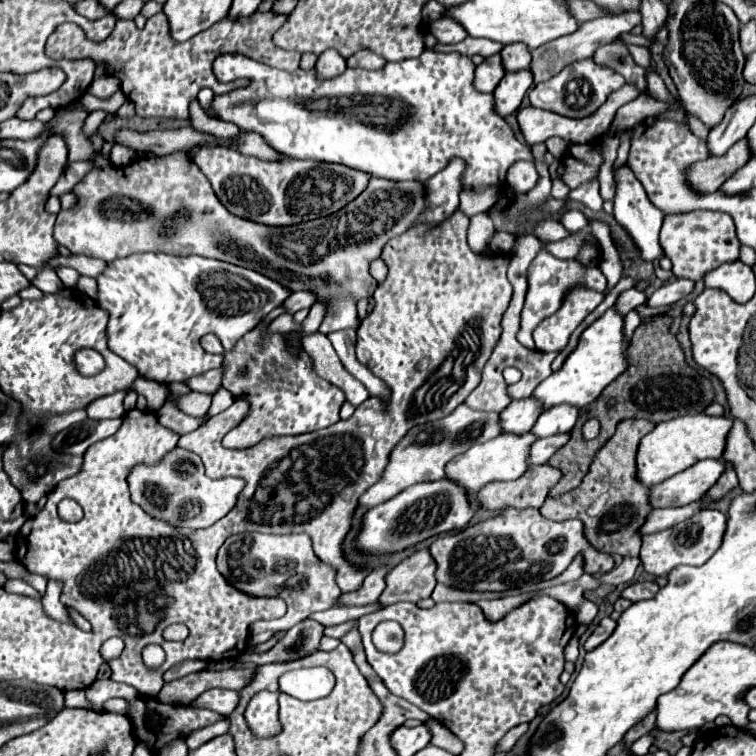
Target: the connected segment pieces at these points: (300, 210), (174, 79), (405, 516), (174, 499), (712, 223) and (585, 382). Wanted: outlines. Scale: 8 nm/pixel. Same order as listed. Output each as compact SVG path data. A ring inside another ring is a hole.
M204 146L194 154L192 160L206 174L214 194L232 214L270 226L288 226L334 214L362 194L370 180L370 174L342 164L294 158L266 162L220 146Z
M164 12L148 18L148 24L138 30L134 20L116 20L112 34L102 40L102 42L94 42L88 40L82 30L74 24L62 24L54 30L54 34L48 38L46 42L46 54L50 58L66 58L66 60L86 60L90 58L96 66L98 66L98 54L100 60L108 66L108 74L116 76L120 80L120 88L126 94L128 100L132 100L136 104L136 114L138 116L164 116L164 118L178 118L178 120L188 120L188 106L190 102L196 98L200 88L212 88L214 94L226 94L234 88L242 88L249 84L247 79L237 79L228 84L222 84L216 80L214 72L212 72L212 62L216 60L216 56L226 53L243 54L247 57L264 57L264 64L286 70L286 72L294 72L300 66L300 54L298 52L286 52L274 46L272 36L274 32L288 20L288 14L276 14L276 12L254 12L248 18L232 18L230 16L226 20L220 20L218 24L214 24L214 28L210 28L210 32L200 32L198 36L192 36L186 42L174 42L170 38L170 28L168 28L168 20L164 16Z
M450 478L412 484L400 494L396 494L394 498L366 512L362 532L358 534L358 540L356 540L356 548L362 552L374 552L374 554L390 554L396 550L404 550L430 536L466 528L470 518L478 512L478 508L480 504L470 502L466 488L462 488L460 484L454 484L454 480Z
M174 448L160 462L152 466L148 464L132 466L128 476L132 502L142 506L144 512L148 512L154 518L170 520L174 526L186 526L192 530L208 528L210 524L226 516L226 512L234 508L236 498L244 490L244 486L246 482L242 478L220 478L220 480L208 478L204 474L204 464L200 456L182 448Z
M686 212L682 216L666 216L660 232L664 254L672 260L672 272L678 278L702 280L708 272L724 262L734 262L740 256L740 240L734 236L734 222L724 212Z
M608 308L594 324L590 324L582 336L574 352L566 358L564 366L550 374L544 382L534 390L534 398L544 402L544 408L552 408L554 404L574 404L578 408L594 402L600 392L614 382L628 368L626 360L626 336L624 336L624 316L616 312L616 308Z

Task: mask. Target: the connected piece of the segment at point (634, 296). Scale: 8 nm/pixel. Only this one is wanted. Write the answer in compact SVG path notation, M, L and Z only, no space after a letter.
M626 290L624 294L622 294L622 298L618 298L618 302L616 302L616 306L618 306L618 312L622 312L622 314L628 314L632 308L636 308L636 306L640 306L640 304L646 304L646 294L644 292L638 292L638 290Z

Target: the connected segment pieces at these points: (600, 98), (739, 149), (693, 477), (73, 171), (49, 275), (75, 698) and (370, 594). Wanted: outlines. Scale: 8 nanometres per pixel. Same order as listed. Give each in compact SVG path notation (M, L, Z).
M590 58L578 60L566 66L562 72L558 72L550 80L536 84L530 90L530 106L540 110L550 110L566 118L586 118L594 114L606 102L606 98L614 90L618 90L624 82L626 80L622 80L622 76L618 76L616 72L610 72L610 68L598 68Z
M748 140L736 142L726 154L722 156L710 156L698 164L694 164L688 170L688 180L694 184L694 188L702 192L714 192L718 190L738 168L742 168L750 160L750 148Z
M724 460L696 462L694 466L664 480L662 484L652 486L652 504L654 508L690 504L698 500L698 496L704 496L704 492L710 490L724 472L726 472Z
M68 162L60 180L56 182L56 186L50 190L50 196L60 196L64 192L70 192L84 174L88 174L92 168L90 162Z
M40 270L31 283L46 294L58 292L62 288L62 282L54 270Z
M72 690L65 692L65 706L68 708L81 708L86 709L89 704L86 700L84 690Z
M380 566L374 572L370 572L358 592L342 594L340 604L342 606L360 606L360 604L372 604L380 598L380 594L386 588L386 574L390 572L390 566Z

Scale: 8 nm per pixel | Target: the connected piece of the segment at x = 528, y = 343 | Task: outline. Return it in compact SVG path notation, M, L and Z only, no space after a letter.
M540 252L531 262L528 268L528 290L525 298L524 307L522 309L522 326L516 334L516 340L526 346L526 348L534 348L534 340L532 340L532 330L545 318L551 316L560 308L562 304L562 296L574 286L574 284L586 284L588 288L594 288L598 292L606 290L606 278L600 272L600 268L582 268L578 262L574 260L558 260L554 256L550 256L548 252Z

